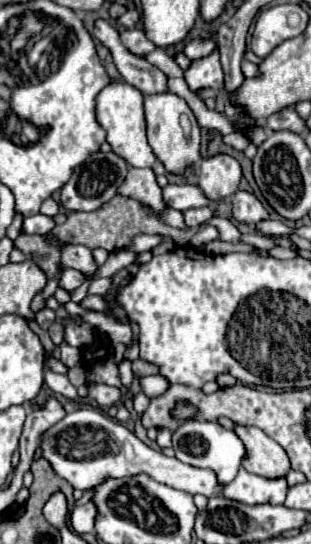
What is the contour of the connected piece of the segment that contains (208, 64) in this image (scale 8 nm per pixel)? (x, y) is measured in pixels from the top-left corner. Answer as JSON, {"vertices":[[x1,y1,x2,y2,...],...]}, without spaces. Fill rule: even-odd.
{"vertices":[[215,48,205,58,193,60,183,76,185,76,185,82,189,84,189,90,195,94,199,94,205,88,223,90,223,70,219,62,219,48]]}

